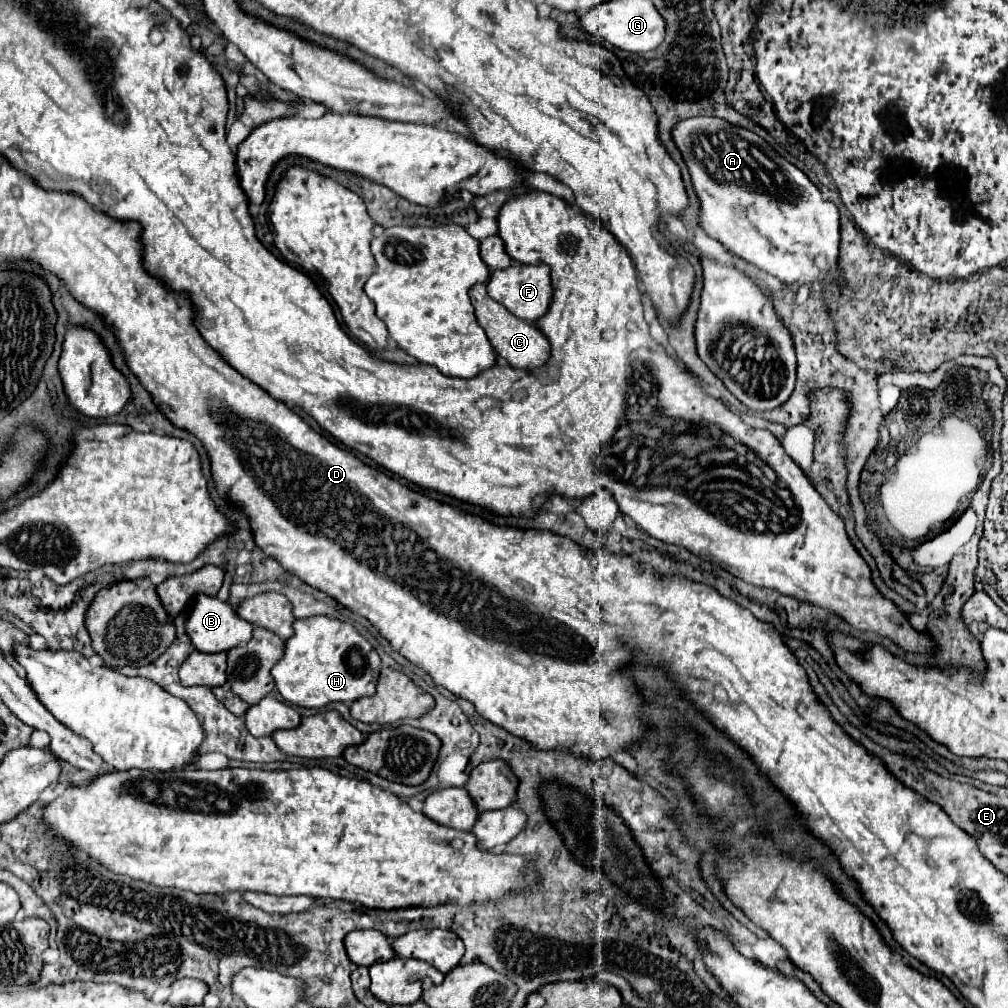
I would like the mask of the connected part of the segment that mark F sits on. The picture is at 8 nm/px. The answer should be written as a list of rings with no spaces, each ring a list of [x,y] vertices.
[[[519,264],[519,266],[509,266],[505,270],[495,270],[493,276],[489,278],[487,292],[493,300],[503,304],[511,314],[525,322],[535,322],[539,316],[543,316],[551,304],[551,276],[549,276],[549,266],[547,264]]]

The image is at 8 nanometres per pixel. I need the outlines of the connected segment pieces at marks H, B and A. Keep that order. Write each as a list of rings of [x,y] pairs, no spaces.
[[[313,616],[305,620],[295,620],[293,630],[295,634],[285,644],[285,656],[271,670],[277,690],[287,702],[301,708],[323,708],[331,702],[351,704],[359,698],[375,694],[375,686],[381,672],[381,658],[369,644],[369,640],[361,636],[353,624],[329,616]]]
[[[205,594],[195,598],[185,626],[187,626],[187,634],[193,642],[193,646],[199,652],[227,652],[239,644],[249,642],[251,632],[253,632],[253,626],[249,622],[245,622],[243,618],[239,618],[237,612],[227,602],[223,602],[215,596],[205,596]]]
[[[695,116],[675,124],[671,138],[679,148],[693,188],[699,198],[699,226],[729,252],[763,272],[779,278],[783,284],[807,284],[821,290],[827,278],[837,276],[839,254],[839,210],[835,204],[821,198],[817,186],[783,156],[779,156],[769,142],[747,128],[733,126],[721,118]]]

